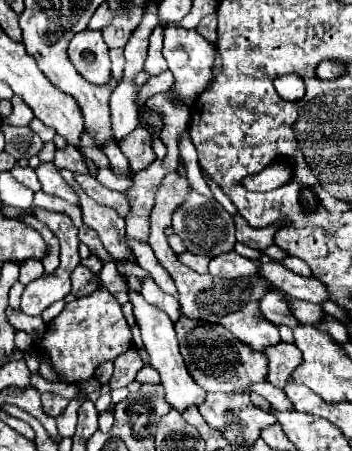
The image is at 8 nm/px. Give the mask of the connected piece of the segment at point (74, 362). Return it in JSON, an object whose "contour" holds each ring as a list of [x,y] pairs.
{"contour":[[[97,289],[95,293],[73,299],[65,309],[47,325],[39,349],[49,353],[53,367],[63,375],[63,381],[75,383],[93,375],[95,367],[103,361],[115,361],[117,355],[131,347],[131,329],[123,317],[121,305],[109,295],[107,289]]]}

